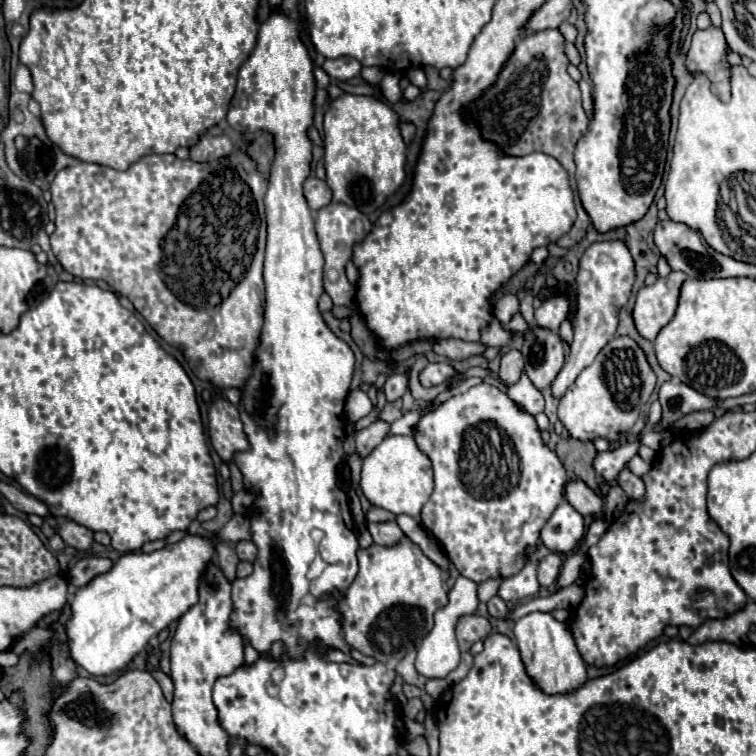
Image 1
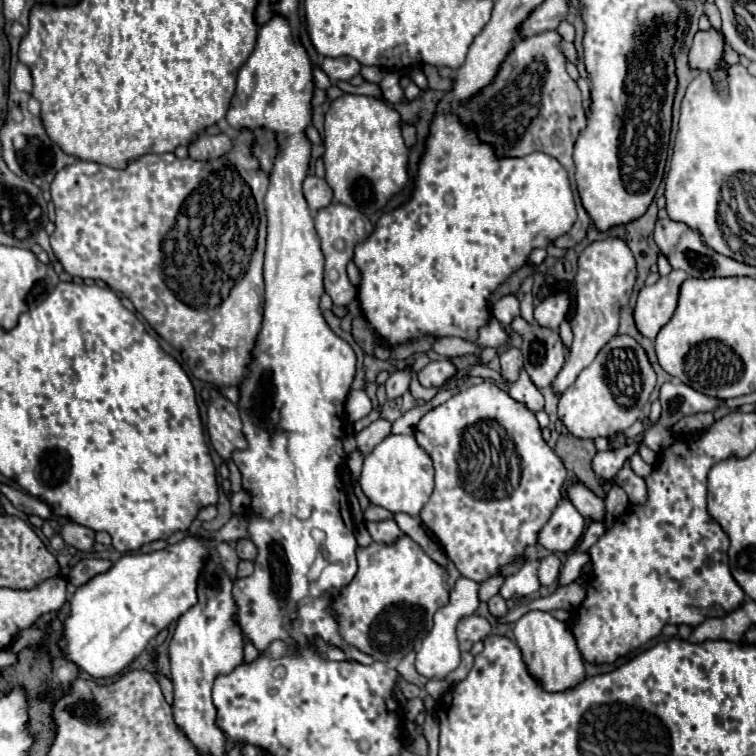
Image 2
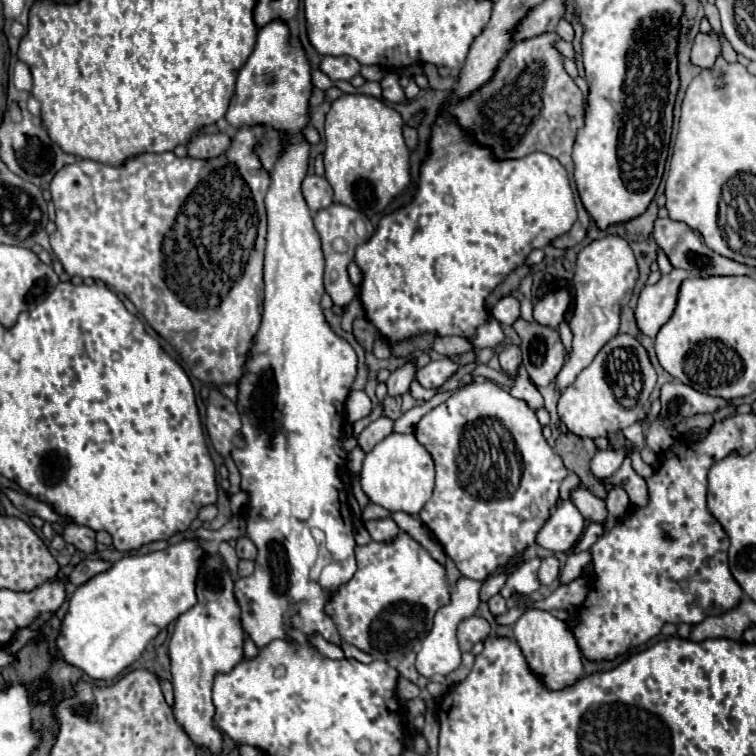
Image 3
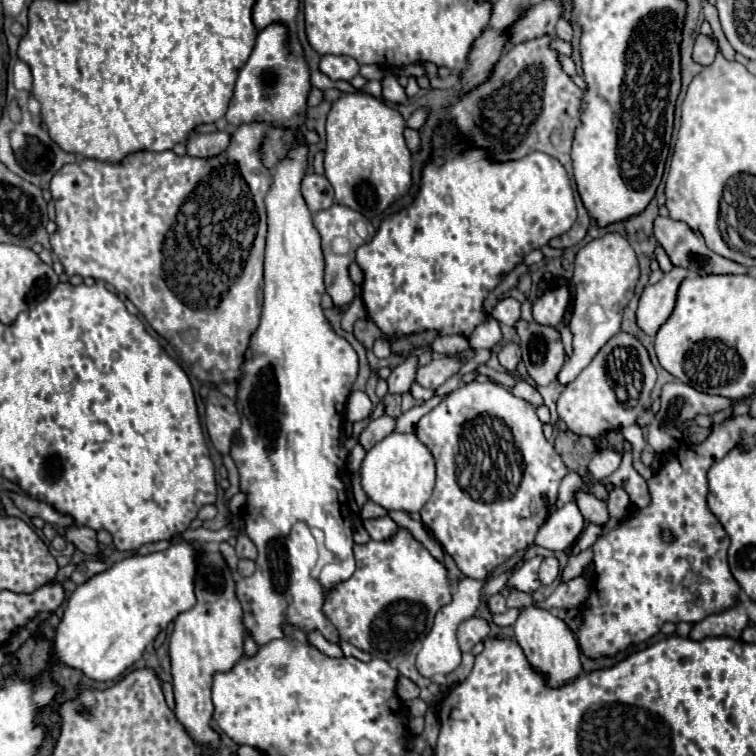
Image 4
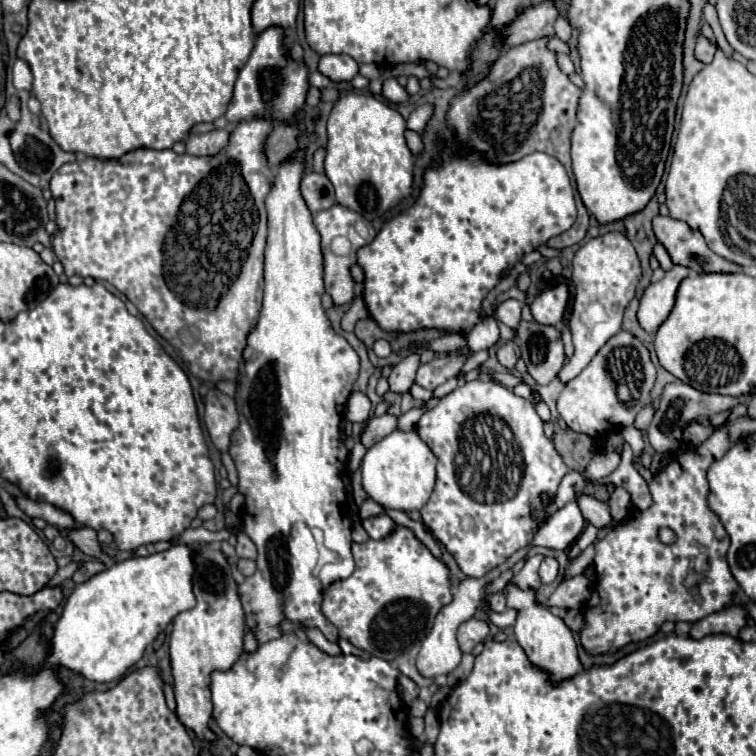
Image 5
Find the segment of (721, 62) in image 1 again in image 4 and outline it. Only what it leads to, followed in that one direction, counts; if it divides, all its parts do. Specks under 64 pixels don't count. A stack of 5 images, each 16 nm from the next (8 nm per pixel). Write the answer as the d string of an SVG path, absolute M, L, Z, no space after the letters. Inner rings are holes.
M700 34L700 36L696 38L696 46L694 46L694 60L696 60L696 62L708 66L708 64L712 64L716 52L718 52L718 42L716 42L716 40L710 40L710 38L704 36L704 34Z

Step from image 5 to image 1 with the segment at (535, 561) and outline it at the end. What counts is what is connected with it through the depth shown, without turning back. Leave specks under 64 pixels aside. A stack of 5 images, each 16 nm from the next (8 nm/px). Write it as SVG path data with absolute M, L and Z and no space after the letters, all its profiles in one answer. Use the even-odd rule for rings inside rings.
M528 561L518 574L503 580L498 595L505 601L521 600L536 594L540 585L537 579L538 562Z

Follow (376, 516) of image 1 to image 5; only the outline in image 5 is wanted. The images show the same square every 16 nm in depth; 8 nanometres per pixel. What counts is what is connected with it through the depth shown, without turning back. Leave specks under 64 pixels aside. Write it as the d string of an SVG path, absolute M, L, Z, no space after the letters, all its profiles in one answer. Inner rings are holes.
M366 498L360 506L360 518L368 518L368 516L378 516L378 514L384 514L382 506L378 502L374 502L372 498Z

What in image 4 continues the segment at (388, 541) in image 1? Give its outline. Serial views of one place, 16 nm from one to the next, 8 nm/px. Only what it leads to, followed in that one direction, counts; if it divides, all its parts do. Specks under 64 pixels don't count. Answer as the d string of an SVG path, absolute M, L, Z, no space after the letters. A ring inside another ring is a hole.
M390 516L364 520L364 528L366 528L366 532L370 534L372 540L386 540L386 538L390 538L398 530L396 522Z

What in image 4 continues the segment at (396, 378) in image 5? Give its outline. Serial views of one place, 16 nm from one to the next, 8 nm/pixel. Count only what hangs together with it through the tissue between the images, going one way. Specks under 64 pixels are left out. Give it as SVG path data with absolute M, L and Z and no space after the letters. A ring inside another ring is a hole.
M410 354L408 358L404 358L404 362L392 370L392 374L388 378L388 390L392 394L404 394L404 392L408 392L410 384L414 382L416 368L418 368L418 356Z

